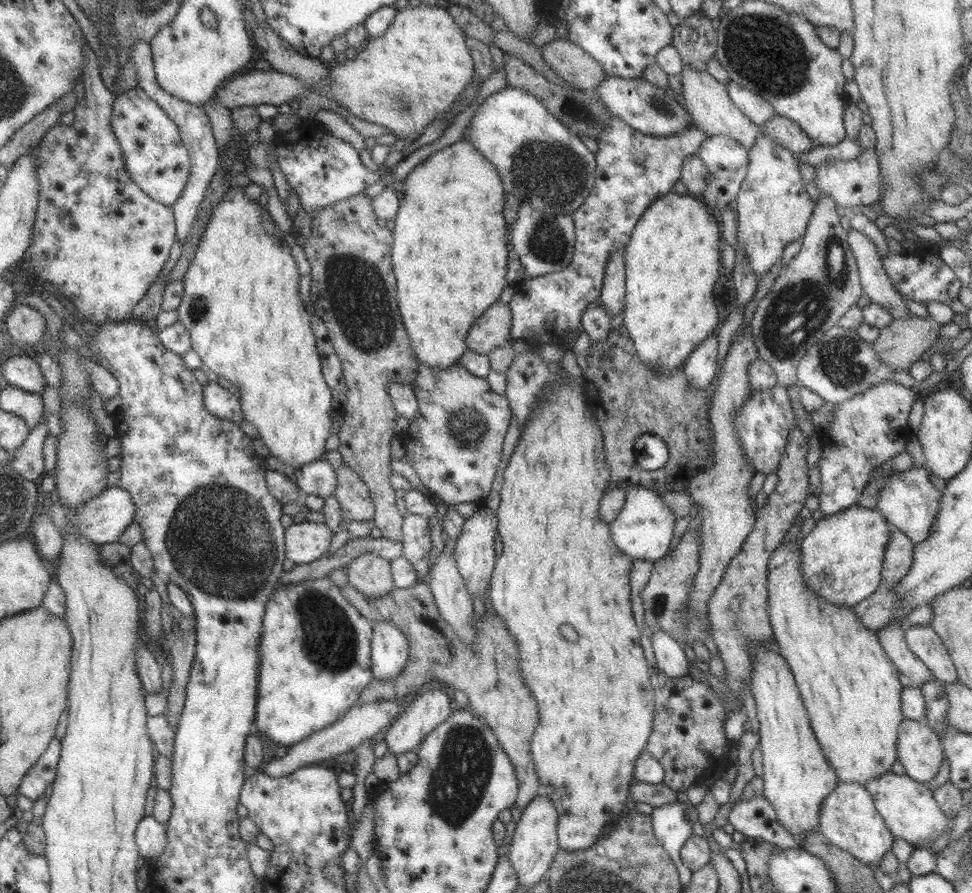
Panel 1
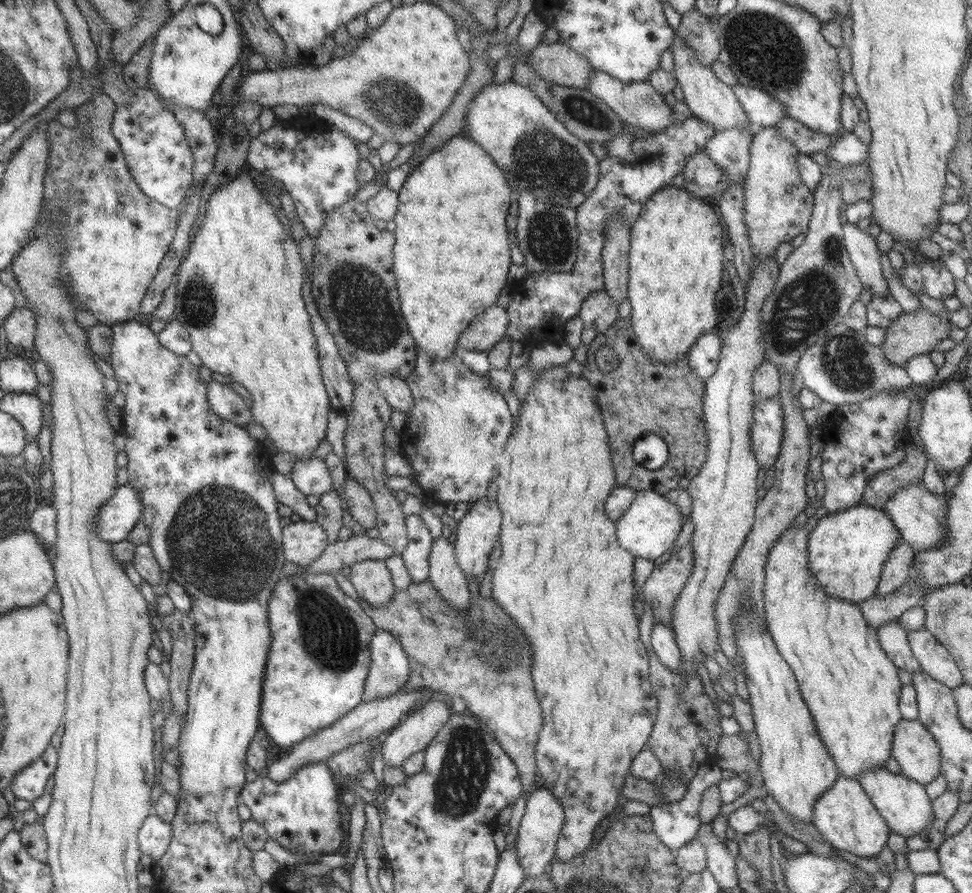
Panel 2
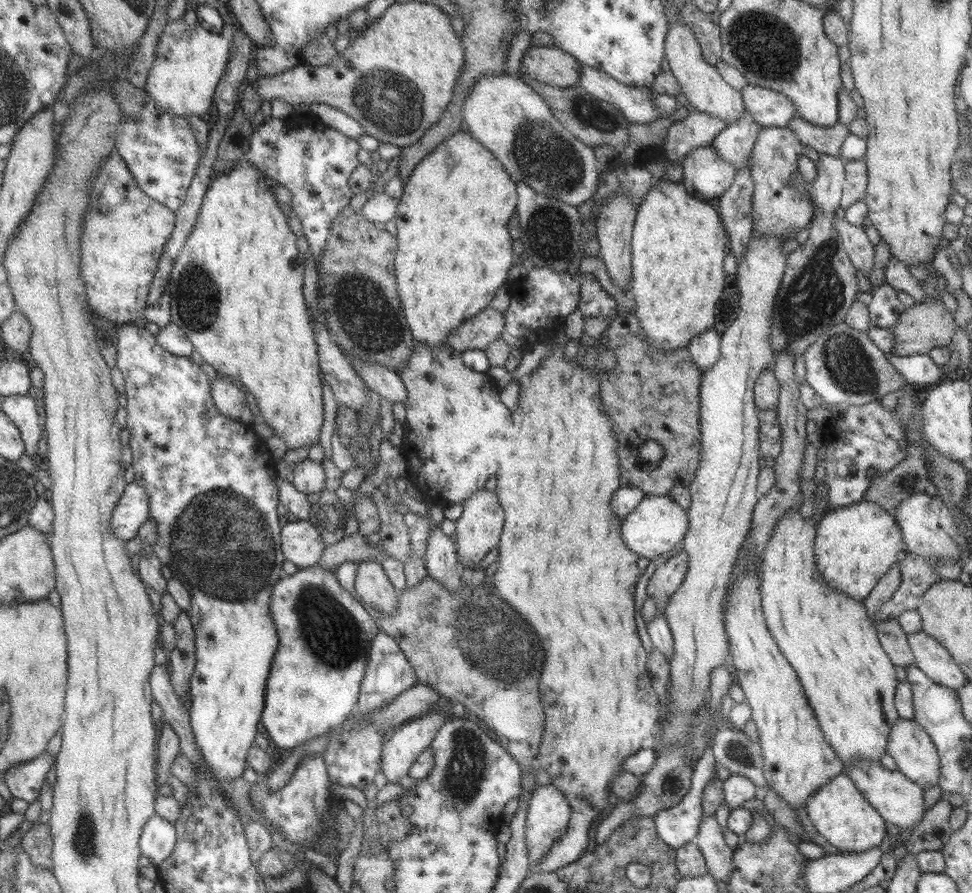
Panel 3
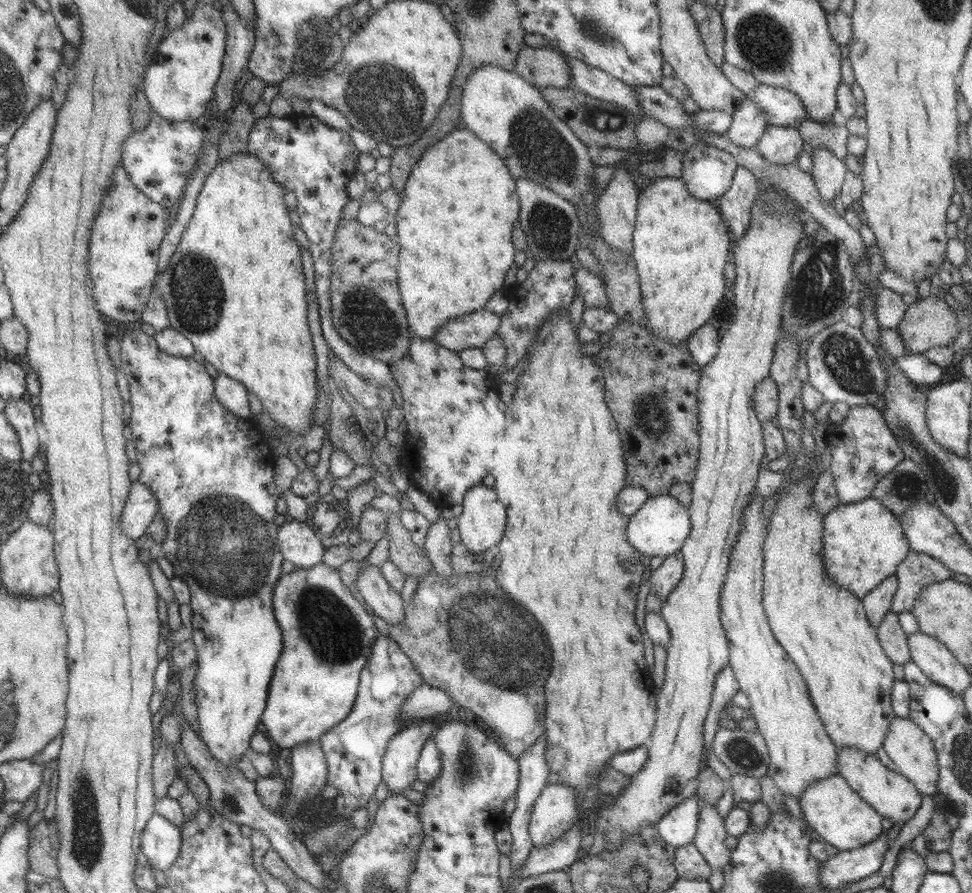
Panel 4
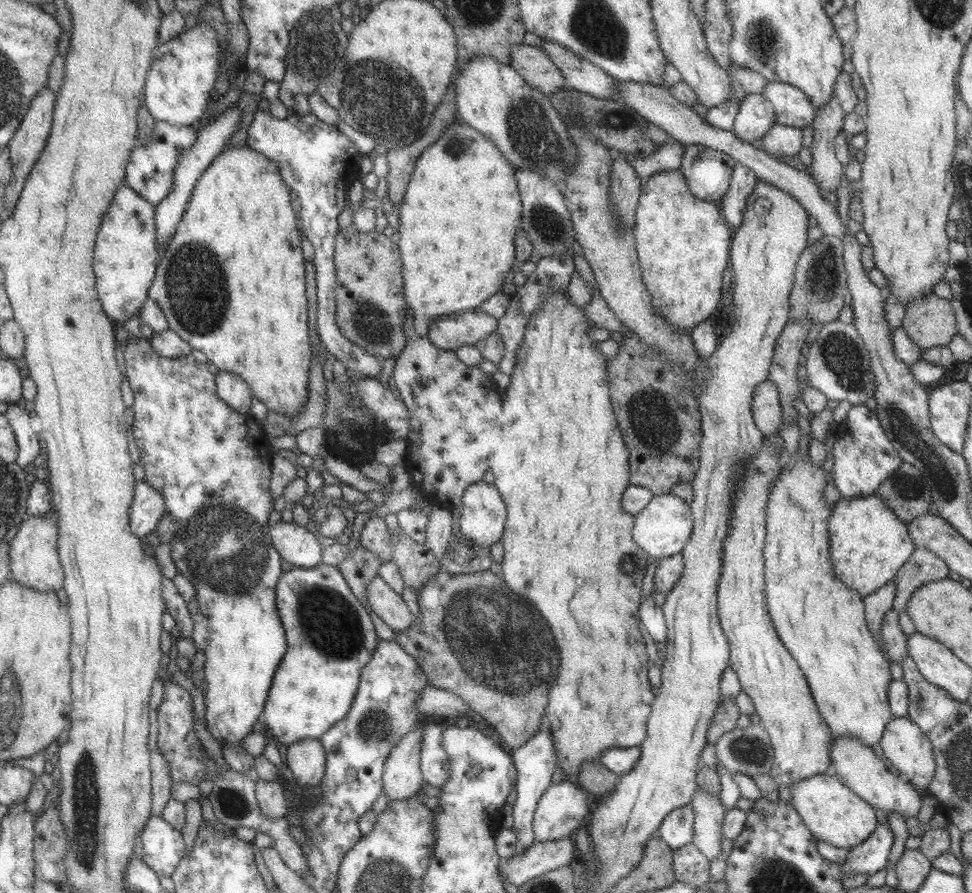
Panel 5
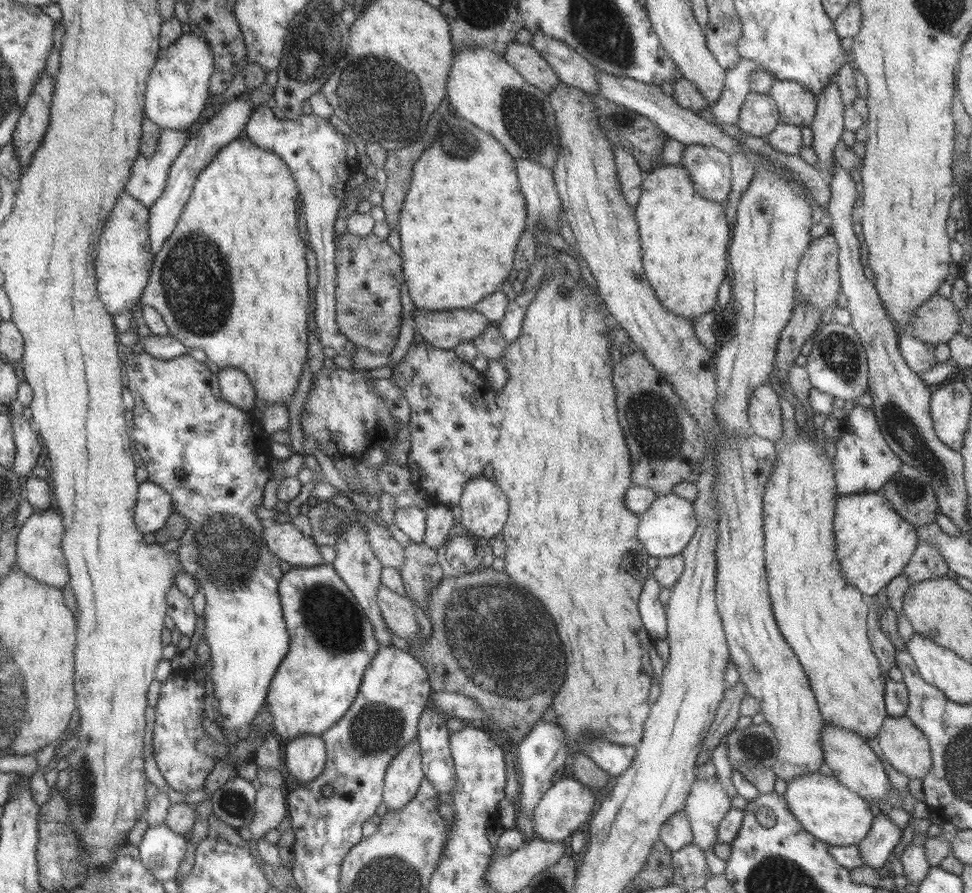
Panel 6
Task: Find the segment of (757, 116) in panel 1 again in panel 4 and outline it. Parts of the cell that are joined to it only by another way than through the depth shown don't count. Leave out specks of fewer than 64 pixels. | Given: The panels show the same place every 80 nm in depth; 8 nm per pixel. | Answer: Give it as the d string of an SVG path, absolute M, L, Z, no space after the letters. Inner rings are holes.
M759 83L750 97L766 113L769 125L798 128L808 118L801 100L787 89Z

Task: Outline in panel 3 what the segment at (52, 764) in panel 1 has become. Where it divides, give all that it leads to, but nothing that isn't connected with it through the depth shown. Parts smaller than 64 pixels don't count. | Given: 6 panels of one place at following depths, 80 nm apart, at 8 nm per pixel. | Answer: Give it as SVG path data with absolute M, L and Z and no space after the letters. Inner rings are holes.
M43 752L31 760L20 762L5 770L3 781L11 797L25 800L28 804L33 803L40 794L46 774L54 764L54 758L55 756Z

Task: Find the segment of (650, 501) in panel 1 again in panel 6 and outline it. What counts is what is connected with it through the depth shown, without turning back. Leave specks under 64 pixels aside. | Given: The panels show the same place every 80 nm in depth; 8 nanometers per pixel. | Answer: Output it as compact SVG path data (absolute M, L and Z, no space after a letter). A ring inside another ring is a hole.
M671 492L665 495L657 495L649 508L638 517L637 538L649 556L654 556L657 559L672 557L679 555L685 548L696 528L697 519L693 503Z

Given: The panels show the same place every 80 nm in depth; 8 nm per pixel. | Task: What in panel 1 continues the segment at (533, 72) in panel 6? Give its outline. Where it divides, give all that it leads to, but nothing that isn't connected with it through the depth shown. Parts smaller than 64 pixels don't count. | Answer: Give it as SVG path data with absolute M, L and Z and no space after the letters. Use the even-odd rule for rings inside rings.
M555 38L539 49L541 58L549 68L562 82L571 84L573 89L593 92L606 75L594 58L565 38Z

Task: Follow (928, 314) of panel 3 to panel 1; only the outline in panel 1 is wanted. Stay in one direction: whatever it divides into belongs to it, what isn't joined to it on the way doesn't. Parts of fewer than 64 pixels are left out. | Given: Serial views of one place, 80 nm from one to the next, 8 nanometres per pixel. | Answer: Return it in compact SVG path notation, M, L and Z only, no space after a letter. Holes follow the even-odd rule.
M909 314L907 318L893 319L879 330L871 345L879 362L891 370L909 371L921 354L932 346L939 328L932 318L918 318Z

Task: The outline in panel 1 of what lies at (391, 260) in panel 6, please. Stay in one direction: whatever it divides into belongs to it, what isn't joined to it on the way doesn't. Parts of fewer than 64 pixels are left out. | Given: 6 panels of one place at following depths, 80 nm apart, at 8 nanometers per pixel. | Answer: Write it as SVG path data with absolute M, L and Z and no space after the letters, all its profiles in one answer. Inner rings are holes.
M362 192L356 194L355 196L350 196L349 198L344 198L335 204L326 206L325 208L320 208L317 212L314 212L314 215L310 217L310 230L311 235L307 237L307 243L305 243L305 247L303 249L306 259L310 264L310 312L314 312L316 316L319 316L320 320L325 324L327 330L327 338L331 341L333 345L333 350L341 364L342 375L347 387L347 394L345 402L342 403L343 415L340 424L340 428L338 431L338 451L342 456L342 464L348 466L348 469L353 471L368 488L371 500L373 501L374 508L374 526L379 528L381 531L381 536L386 538L387 540L391 540L393 542L401 542L402 537L402 520L404 515L399 513L399 510L395 507L395 495L393 495L393 488L389 484L389 442L391 442L392 437L396 436L395 433L395 409L389 398L389 395L386 391L386 386L390 382L398 382L401 384L410 384L410 382L415 378L415 374L417 372L417 368L419 366L417 360L413 356L413 352L411 352L410 341L407 338L407 334L403 328L403 322L400 318L400 314L397 308L397 300L396 300L396 278L394 277L394 272L391 266L391 251L392 251L392 242L393 235L392 231L387 229L387 227L381 227L377 225L377 217L371 208L370 203L371 198L365 196Z

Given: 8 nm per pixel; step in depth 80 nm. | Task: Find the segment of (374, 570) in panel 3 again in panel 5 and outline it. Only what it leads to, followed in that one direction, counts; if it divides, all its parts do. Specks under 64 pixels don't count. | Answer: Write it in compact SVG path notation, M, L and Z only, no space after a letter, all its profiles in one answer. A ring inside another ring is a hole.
M375 577L366 586L366 598L372 610L394 632L405 630L412 625L413 615L406 602L383 579Z

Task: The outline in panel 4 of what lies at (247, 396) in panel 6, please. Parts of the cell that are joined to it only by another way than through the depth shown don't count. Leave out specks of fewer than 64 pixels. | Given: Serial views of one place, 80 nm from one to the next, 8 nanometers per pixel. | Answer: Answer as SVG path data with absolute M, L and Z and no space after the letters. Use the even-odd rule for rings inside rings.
M218 373L214 379L214 397L231 414L244 419L252 417L247 403L247 389L241 382Z

